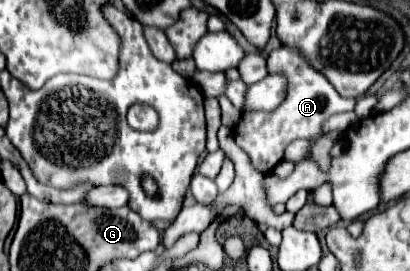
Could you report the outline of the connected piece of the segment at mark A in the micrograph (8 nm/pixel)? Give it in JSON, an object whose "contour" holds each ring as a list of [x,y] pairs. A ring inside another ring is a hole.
{"contour":[[[280,46],[270,52],[268,56],[268,70],[282,72],[290,80],[290,92],[286,100],[270,110],[270,112],[244,112],[238,126],[234,128],[234,140],[236,144],[250,156],[254,168],[258,168],[262,174],[268,174],[282,158],[286,146],[296,138],[316,138],[320,134],[322,124],[340,112],[354,110],[356,98],[344,98],[336,92],[336,88],[330,84],[330,80],[316,70],[306,56],[294,48],[294,46]]]}

